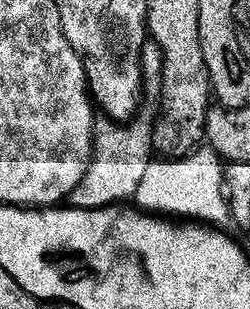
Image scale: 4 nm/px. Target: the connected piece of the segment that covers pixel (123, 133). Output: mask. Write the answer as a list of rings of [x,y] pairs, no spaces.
[[[134,121],[132,124],[116,124],[113,122],[104,123],[105,126],[101,127],[101,125],[94,131],[94,138],[93,138],[93,154],[89,158],[89,167],[87,168],[87,172],[83,176],[83,180],[79,180],[79,184],[77,187],[74,188],[73,191],[68,196],[68,201],[72,203],[74,206],[78,206],[79,208],[83,208],[84,210],[90,210],[91,208],[99,208],[103,206],[109,206],[114,204],[119,204],[129,199],[132,199],[137,192],[138,184],[140,180],[143,178],[143,174],[146,172],[147,167],[149,166],[150,162],[153,158],[153,129],[150,123],[145,122],[137,122]]]

